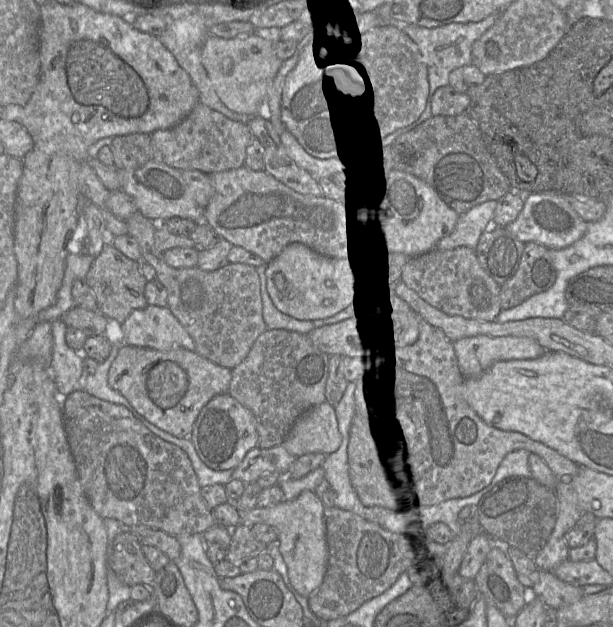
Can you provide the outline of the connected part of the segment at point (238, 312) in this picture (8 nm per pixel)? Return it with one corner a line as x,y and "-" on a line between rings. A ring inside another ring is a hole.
137,211
126,220
128,235
136,239
139,244
142,262
151,265
157,274
157,280
168,292
167,307
188,332
195,344
195,352
200,356
218,364
233,369
248,355
255,340
267,330
262,313
262,298
260,278
255,267
242,263
228,263
215,271
204,271
197,266
191,268
174,268
168,265
163,253
155,247
156,223

